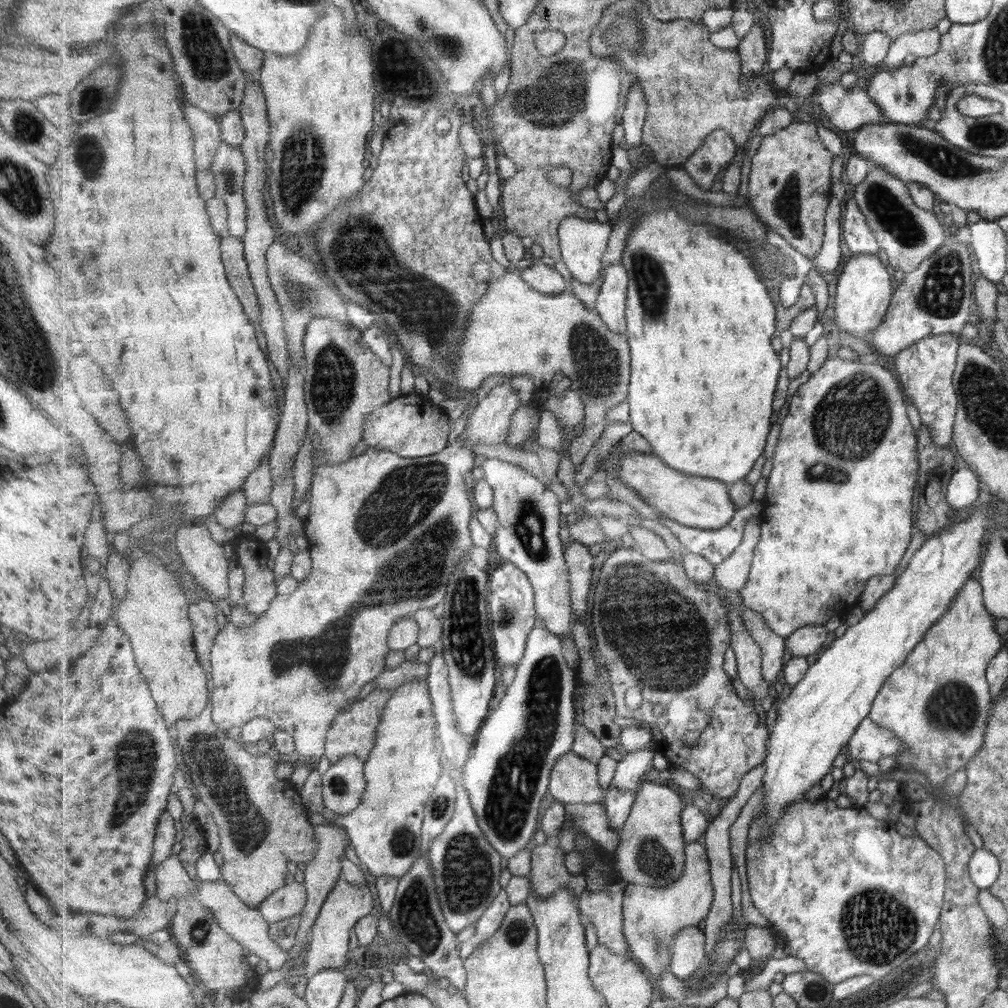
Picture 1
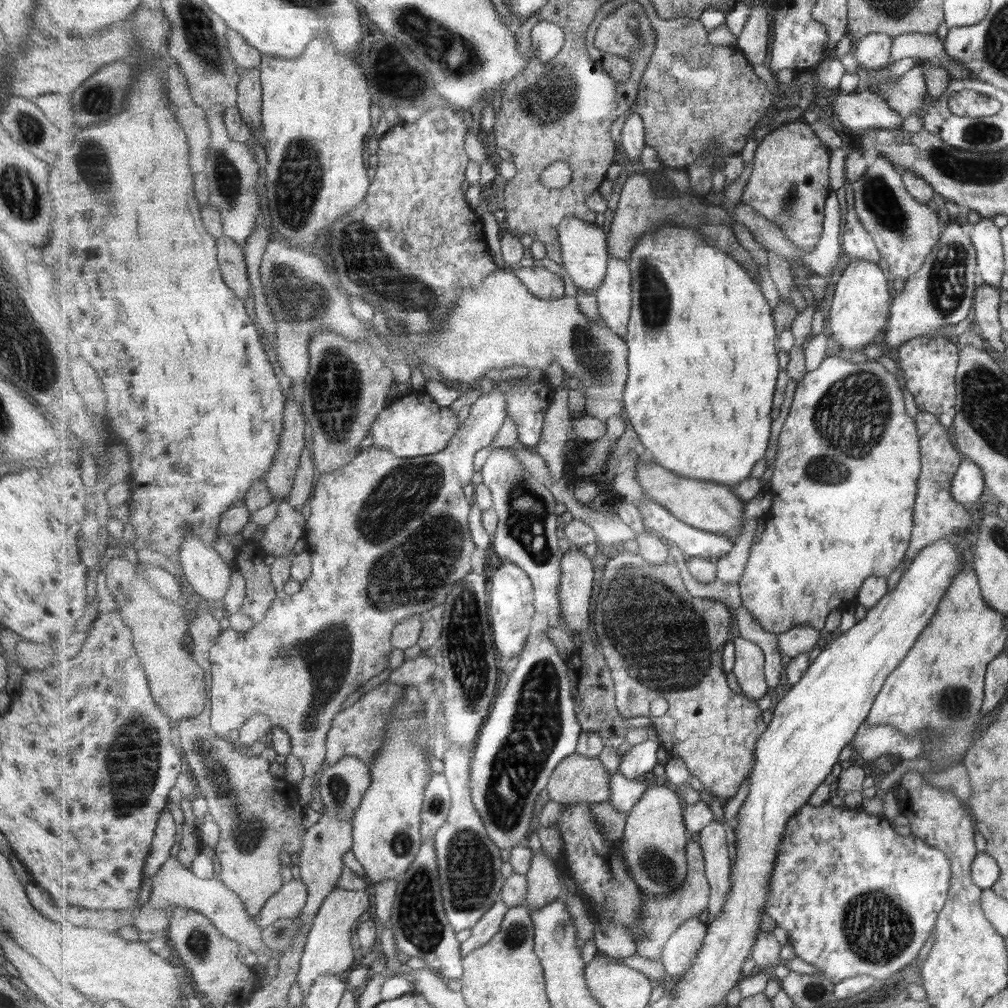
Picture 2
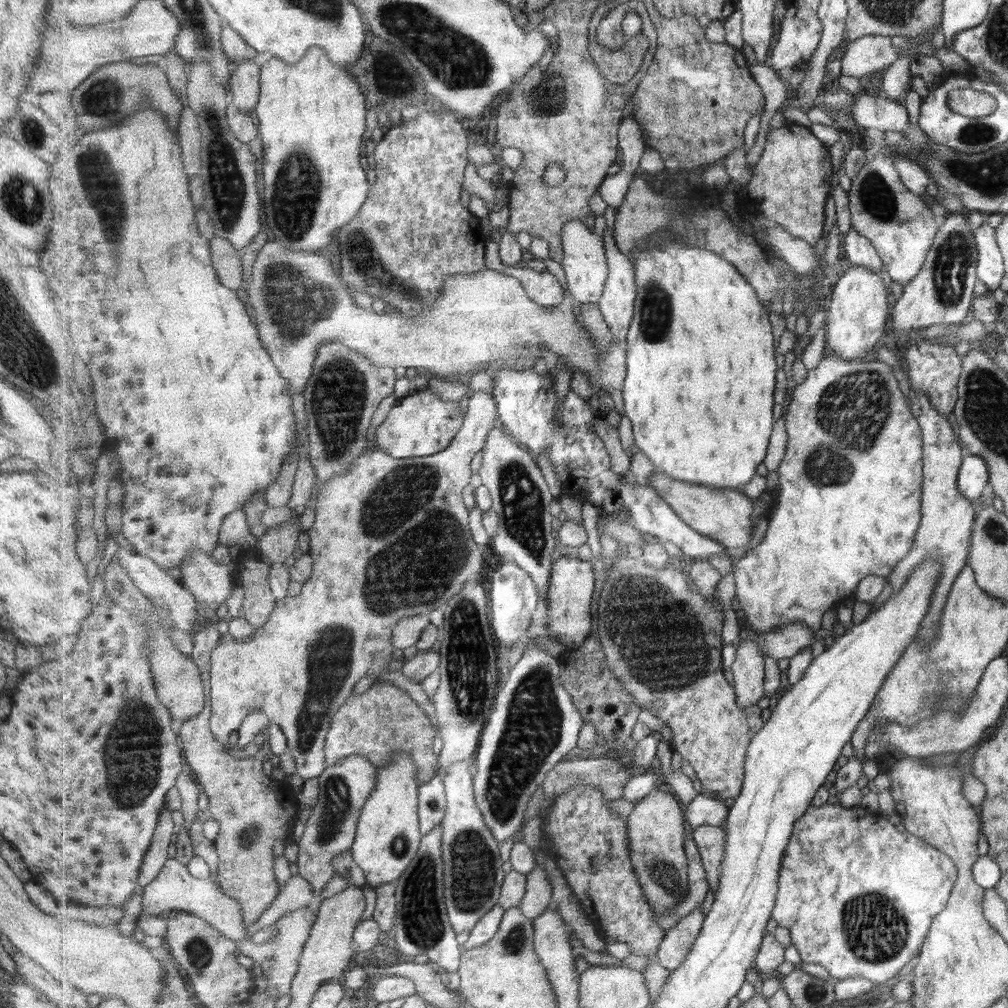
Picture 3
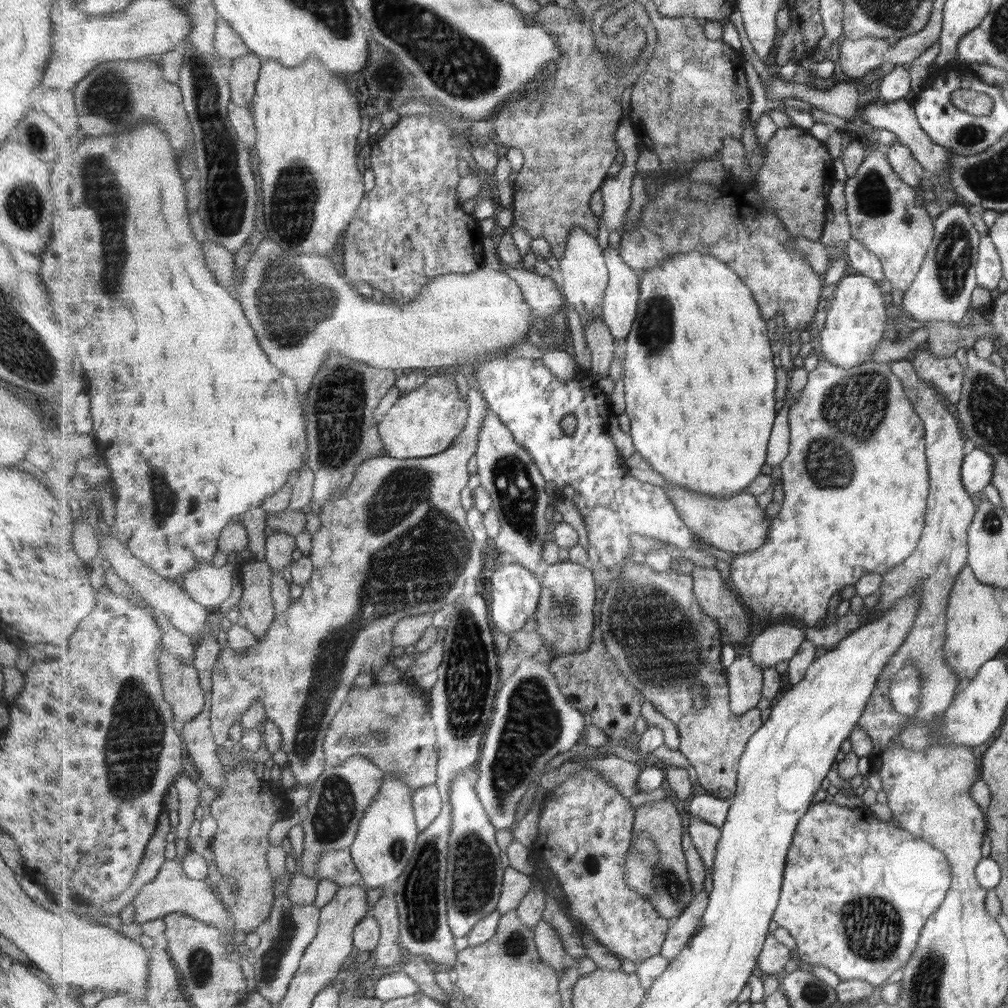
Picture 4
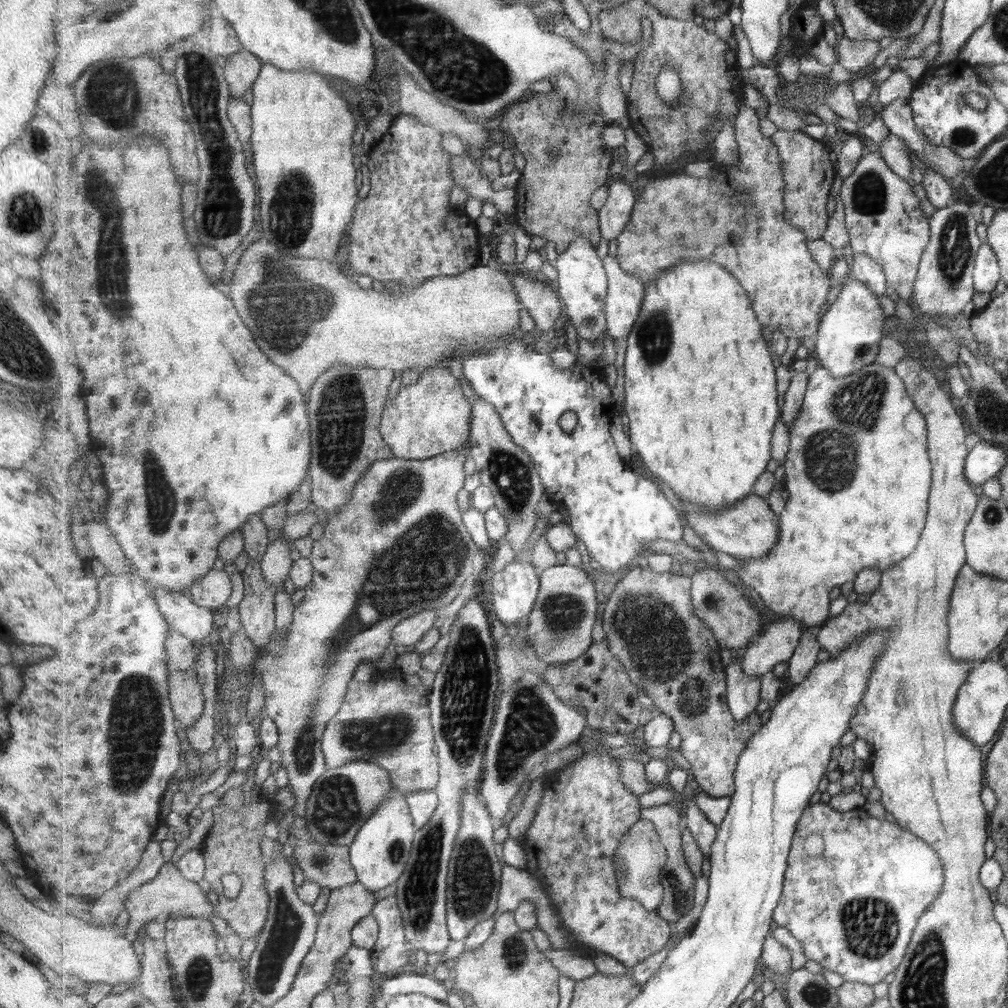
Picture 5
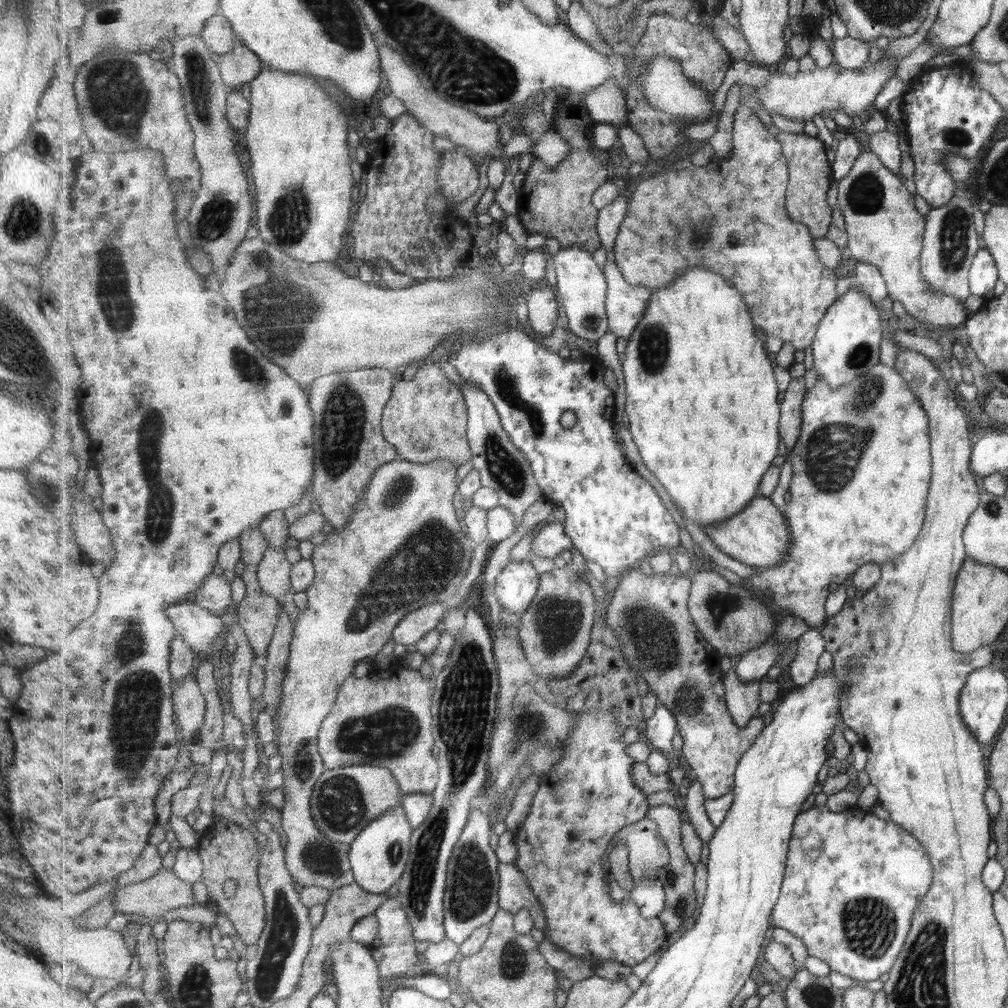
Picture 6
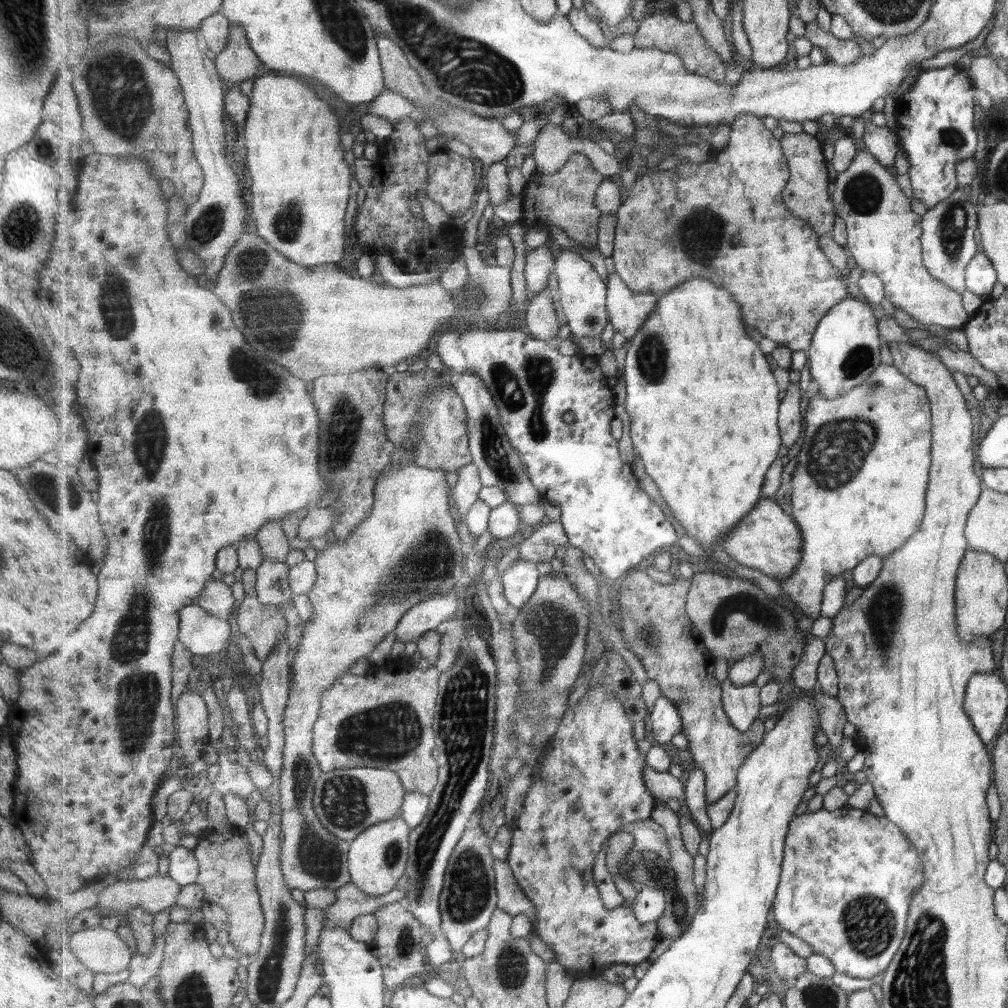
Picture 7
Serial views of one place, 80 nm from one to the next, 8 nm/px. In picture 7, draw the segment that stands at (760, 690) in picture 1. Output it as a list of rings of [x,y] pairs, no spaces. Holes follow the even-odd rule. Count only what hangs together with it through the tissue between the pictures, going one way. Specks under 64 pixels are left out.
[[[728,678],[722,682],[721,688],[722,701],[730,721],[737,730],[747,732],[756,722],[761,710],[761,689],[754,685],[735,686]]]

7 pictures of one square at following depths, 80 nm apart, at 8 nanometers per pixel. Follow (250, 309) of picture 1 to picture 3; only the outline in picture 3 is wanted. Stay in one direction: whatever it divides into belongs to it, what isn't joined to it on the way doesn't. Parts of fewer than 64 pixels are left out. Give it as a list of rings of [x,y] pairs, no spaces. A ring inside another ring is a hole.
[[[215,237],[210,240],[213,264],[220,282],[231,290],[243,286],[243,262],[241,252],[226,238]]]

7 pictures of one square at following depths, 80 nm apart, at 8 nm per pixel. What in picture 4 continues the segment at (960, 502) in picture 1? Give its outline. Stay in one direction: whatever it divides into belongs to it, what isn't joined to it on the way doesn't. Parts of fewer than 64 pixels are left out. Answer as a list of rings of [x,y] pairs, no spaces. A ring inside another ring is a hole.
[[[972,449],[962,458],[960,479],[968,494],[979,492],[990,484],[993,459],[983,450]]]

